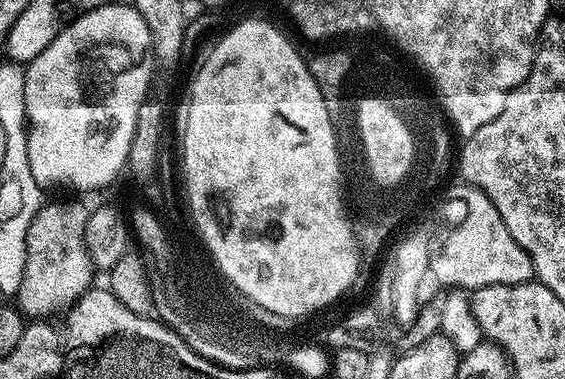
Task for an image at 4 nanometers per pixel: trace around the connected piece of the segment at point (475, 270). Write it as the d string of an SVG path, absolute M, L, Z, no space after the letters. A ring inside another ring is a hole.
M483 191L469 193L469 221L449 237L449 245L441 249L441 257L431 257L431 277L444 287L466 291L482 289L488 285L524 285L534 280L533 261L527 251L511 239L507 223L495 211L495 203Z

